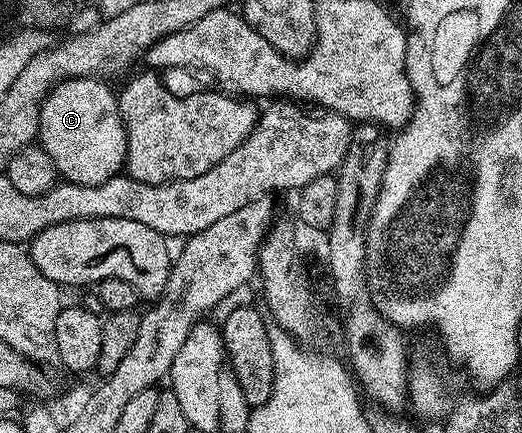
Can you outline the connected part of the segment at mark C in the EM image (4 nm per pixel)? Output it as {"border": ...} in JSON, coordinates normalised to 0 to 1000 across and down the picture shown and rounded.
{"border":[[[140,178],[115,189],[84,229],[73,314],[80,346],[100,367],[121,420],[136,418],[148,427],[190,427],[207,423],[207,413],[228,406],[241,379],[241,296],[234,282],[234,259],[226,245],[220,208],[201,196],[188,178]]]}

